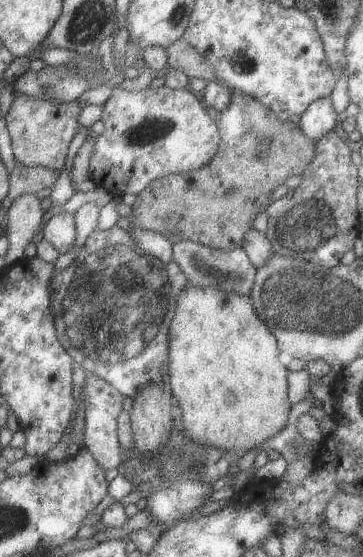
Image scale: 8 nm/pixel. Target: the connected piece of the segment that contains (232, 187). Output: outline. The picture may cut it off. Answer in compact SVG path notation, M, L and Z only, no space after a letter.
M231 89L229 106L217 114L218 130L221 134L219 150L215 158L204 167L189 174L174 174L155 179L143 192L135 195L131 204L131 216L117 220L116 226L129 230L139 227L163 234L171 244L179 241L194 241L212 248L228 251L240 247L255 212L269 206L269 192L293 175L300 175L311 162L315 152L315 142L304 137L295 123L280 121L276 113L263 106L256 98Z

